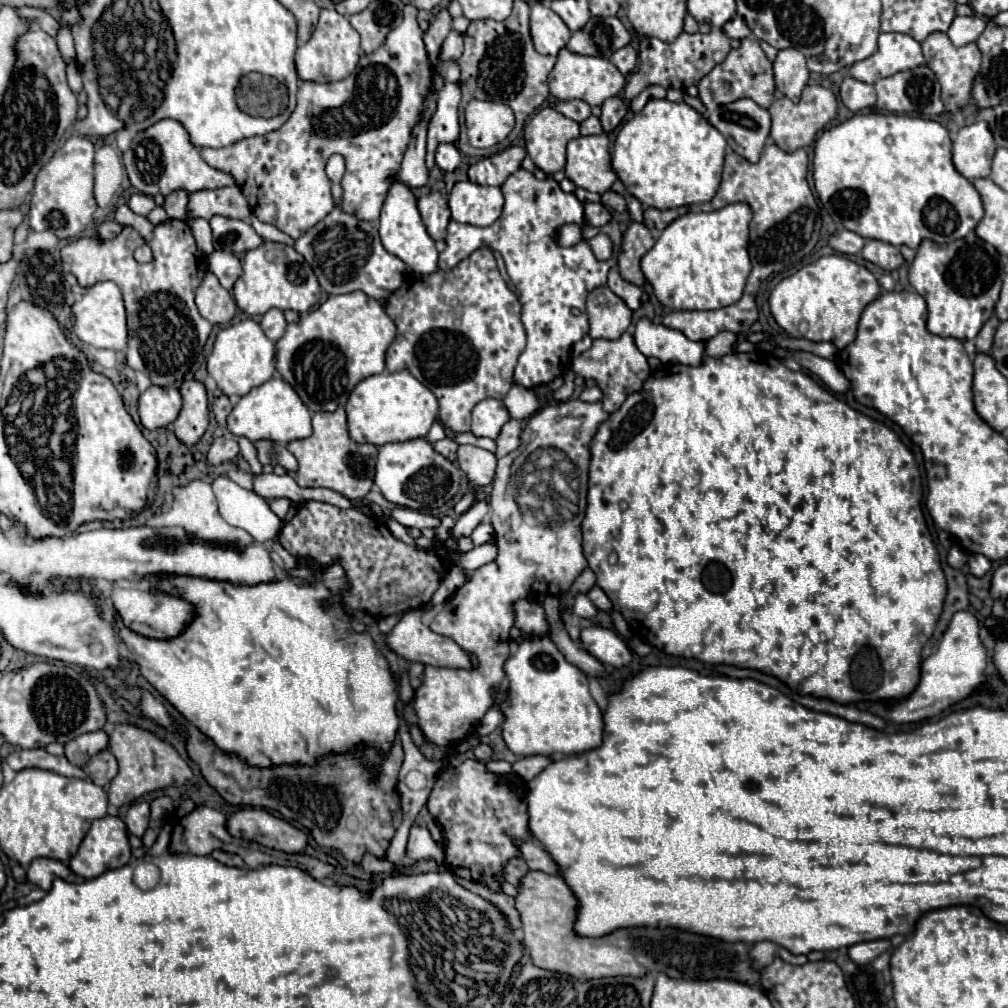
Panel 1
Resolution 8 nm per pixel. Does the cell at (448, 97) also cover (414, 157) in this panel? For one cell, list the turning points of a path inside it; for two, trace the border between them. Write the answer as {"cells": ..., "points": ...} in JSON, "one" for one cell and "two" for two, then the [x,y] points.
{"cells":"two","points":[[431,170],[426,165],[427,126],[431,116],[435,113],[439,90],[446,81]]}

